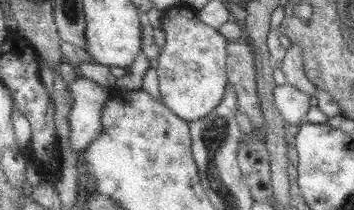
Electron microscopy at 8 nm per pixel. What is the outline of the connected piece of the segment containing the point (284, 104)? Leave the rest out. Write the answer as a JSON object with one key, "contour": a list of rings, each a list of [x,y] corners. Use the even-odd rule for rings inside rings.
{"contour":[[[284,83],[282,86],[274,86],[273,104],[287,124],[300,125],[309,110],[310,96],[300,92],[297,88]]]}

